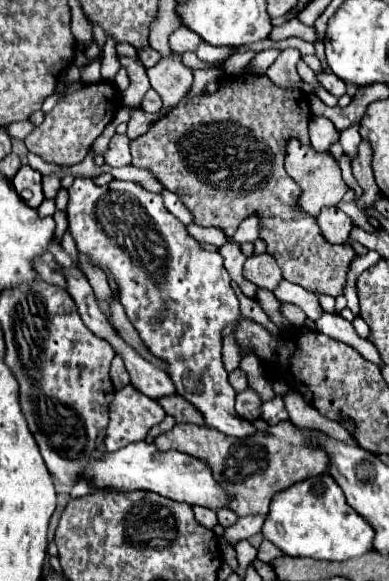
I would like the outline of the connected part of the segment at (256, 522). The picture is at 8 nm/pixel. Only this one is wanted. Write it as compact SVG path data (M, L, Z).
M244 516L238 518L238 522L230 528L224 528L222 538L226 538L226 542L230 542L230 546L236 546L238 540L246 540L254 534L258 534L262 530L264 524L264 516Z

